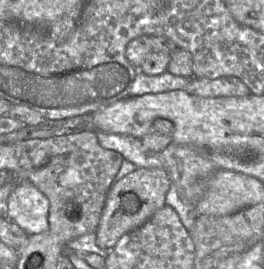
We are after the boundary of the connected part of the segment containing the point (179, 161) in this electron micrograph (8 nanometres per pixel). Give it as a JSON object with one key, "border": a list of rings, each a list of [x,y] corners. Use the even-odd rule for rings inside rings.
{"border":[[[97,131],[96,134],[100,146],[120,153],[124,159],[132,162],[137,168],[161,168],[168,173],[170,187],[165,197],[165,204],[176,211],[182,224],[190,232],[197,218],[196,206],[205,193],[208,179],[217,170],[215,164],[187,145],[177,145],[171,142],[163,151],[151,152],[143,147],[140,139],[133,136],[103,131]]]}

